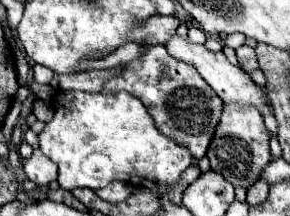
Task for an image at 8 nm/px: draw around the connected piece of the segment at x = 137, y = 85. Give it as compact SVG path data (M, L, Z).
M160 44L148 46L144 56L122 66L122 74L104 84L104 90L126 90L140 98L148 114L154 118L156 128L164 136L186 146L194 158L202 158L206 154L224 106L224 102L204 82L194 66L172 58Z

